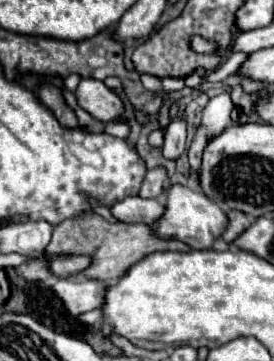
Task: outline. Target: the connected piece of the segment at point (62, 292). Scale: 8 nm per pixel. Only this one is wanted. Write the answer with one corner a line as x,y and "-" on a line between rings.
59,280
53,286
55,294
65,302
67,310
73,316
79,316
83,312
101,308
105,304
105,292
107,284
101,280

